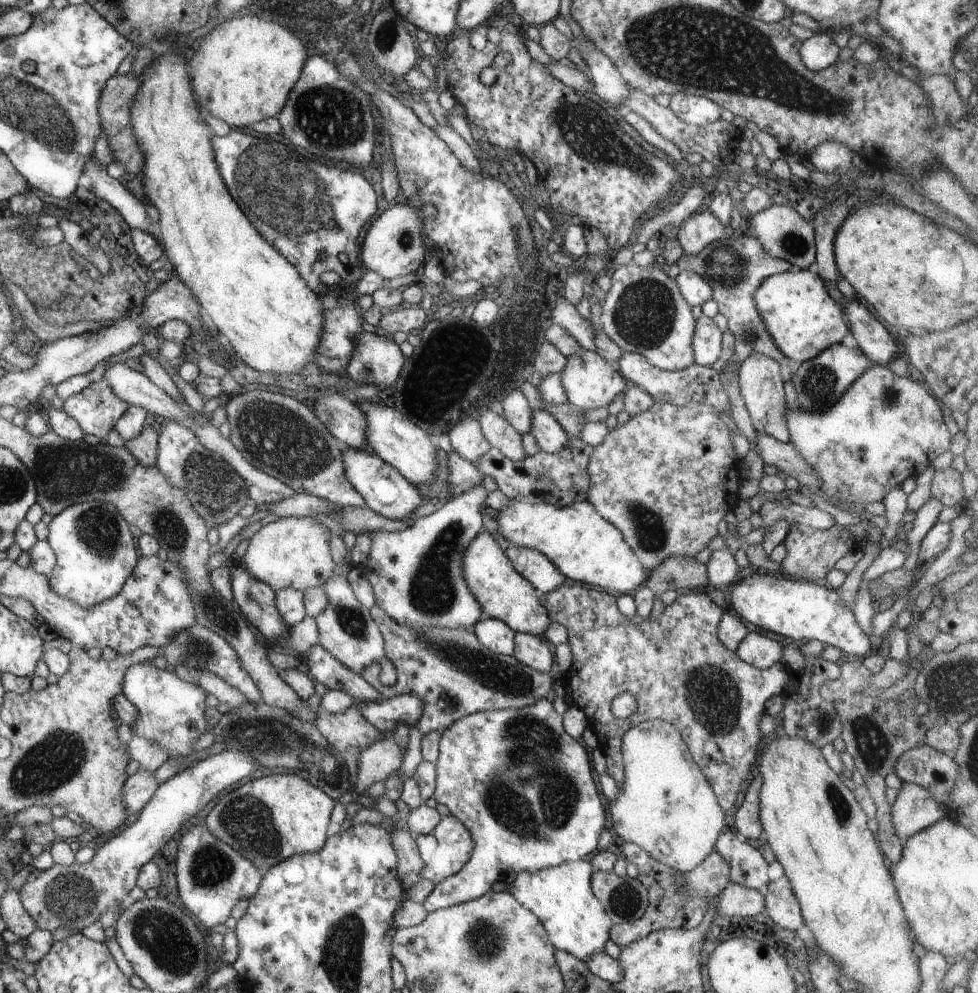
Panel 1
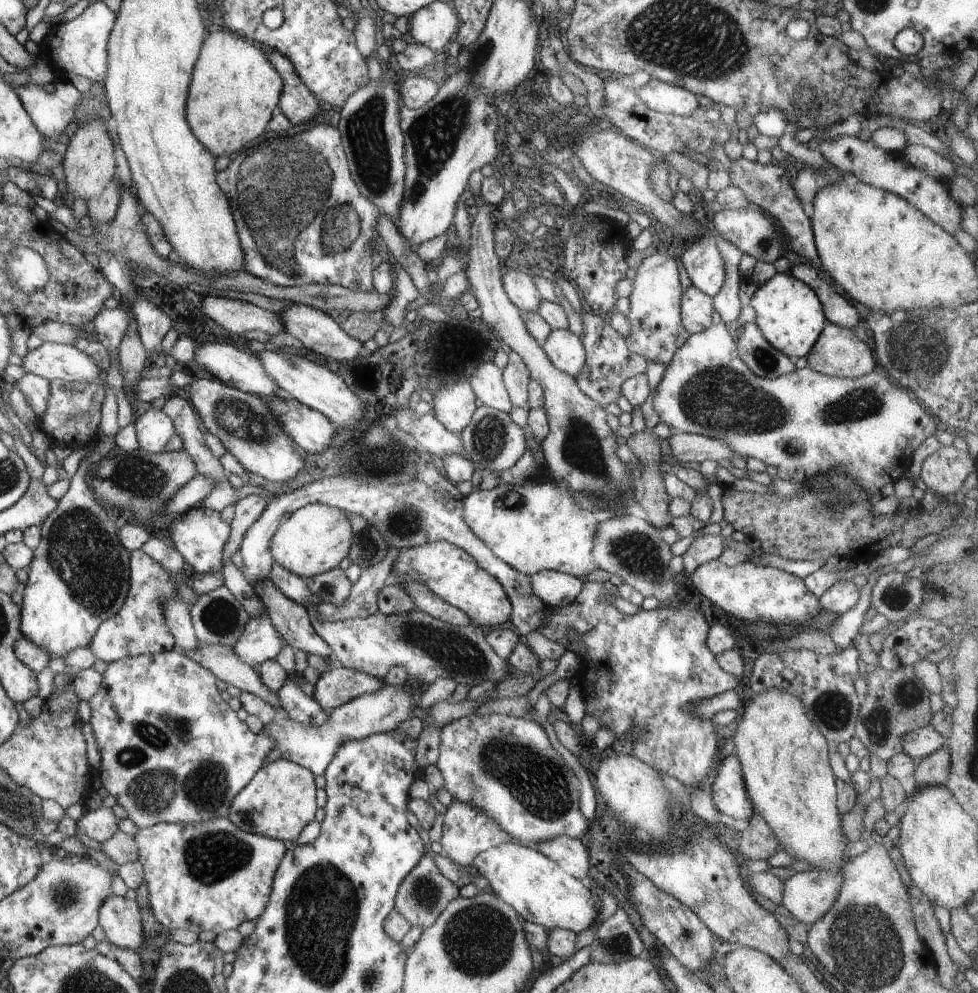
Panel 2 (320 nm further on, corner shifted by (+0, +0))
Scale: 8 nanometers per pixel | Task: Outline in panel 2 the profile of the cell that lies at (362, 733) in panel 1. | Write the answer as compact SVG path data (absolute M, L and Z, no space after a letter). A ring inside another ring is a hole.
M200 642L196 652L180 652L194 660L194 662L198 662L200 666L210 670L218 680L222 679L226 684L230 684L230 686L237 686L243 692L256 694L266 704L270 704L270 706L274 706L278 710L280 709L278 694L264 686L258 670L242 662L234 654L232 646L208 646L208 644Z

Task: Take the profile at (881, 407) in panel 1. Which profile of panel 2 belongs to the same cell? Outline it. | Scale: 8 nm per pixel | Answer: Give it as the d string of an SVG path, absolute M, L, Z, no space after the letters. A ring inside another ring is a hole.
M723 323L716 324L702 333L695 333L688 338L688 341L672 358L668 368L664 372L664 378L660 380L658 388L651 392L652 404L660 416L660 423L670 426L671 430L684 433L697 433L715 440L726 442L734 452L744 454L748 460L757 466L772 466L778 469L778 478L784 481L792 481L798 486L807 485L807 478L827 473L828 471L839 470L845 475L852 475L867 490L869 496L876 490L880 490L886 484L894 484L897 480L904 477L909 465L911 464L912 454L928 438L935 434L939 427L936 418L928 414L924 406L910 394L905 388L895 383L891 383L886 374L876 369L870 374L860 378L851 379L848 377L833 377L812 370L809 366L802 369L794 369L791 373L780 376L780 378L766 379L752 374L752 370L740 359L739 351L733 337L732 329Z

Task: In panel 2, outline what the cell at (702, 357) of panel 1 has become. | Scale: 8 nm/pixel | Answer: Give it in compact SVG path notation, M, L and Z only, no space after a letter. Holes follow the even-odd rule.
M690 286L682 294L680 309L681 324L690 335L702 333L713 326L714 307L712 297L700 292L698 288Z

